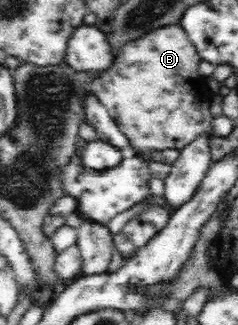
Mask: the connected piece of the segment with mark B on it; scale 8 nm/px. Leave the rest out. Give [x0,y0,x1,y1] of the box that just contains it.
[91,24,214,151]

